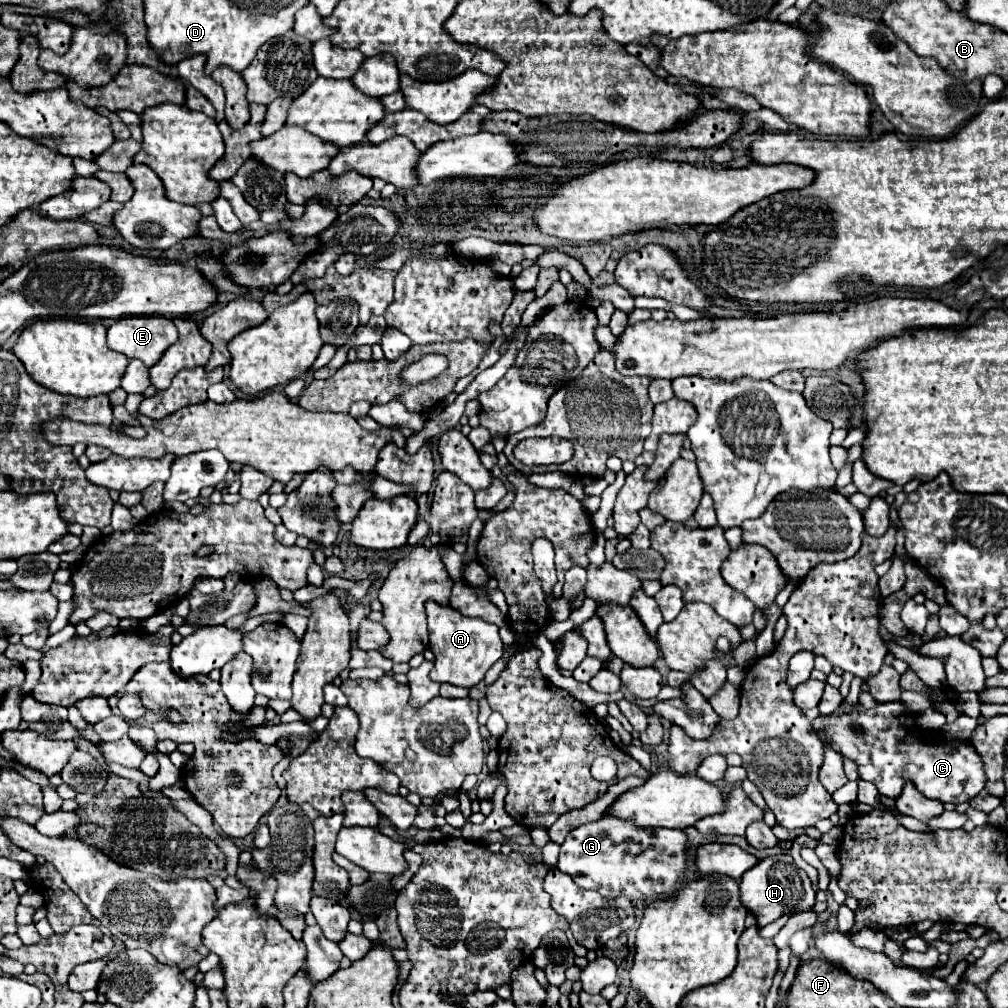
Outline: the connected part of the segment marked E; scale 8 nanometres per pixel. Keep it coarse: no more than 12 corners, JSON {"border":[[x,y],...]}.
{"border":[[126,316],[108,348],[152,368],[178,340],[172,318]]}

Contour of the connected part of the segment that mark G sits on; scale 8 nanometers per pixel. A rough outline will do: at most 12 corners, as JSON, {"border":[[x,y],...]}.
{"border":[[604,814],[566,836],[556,868],[604,898],[678,892],[684,830]]}

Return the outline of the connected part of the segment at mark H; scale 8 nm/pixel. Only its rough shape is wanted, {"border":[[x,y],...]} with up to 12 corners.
{"border":[[788,854],[740,878],[740,900],[766,926],[812,910],[816,892]]}

